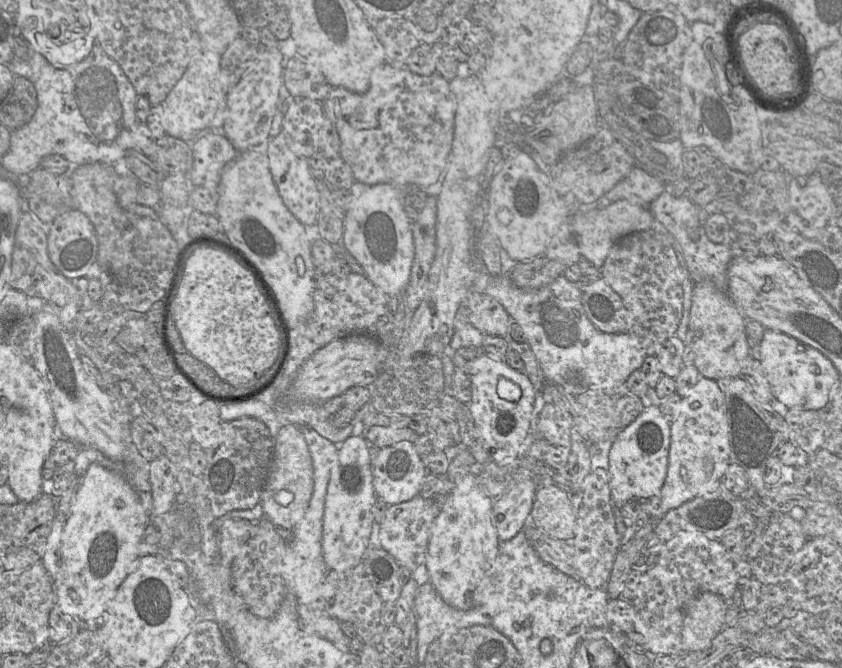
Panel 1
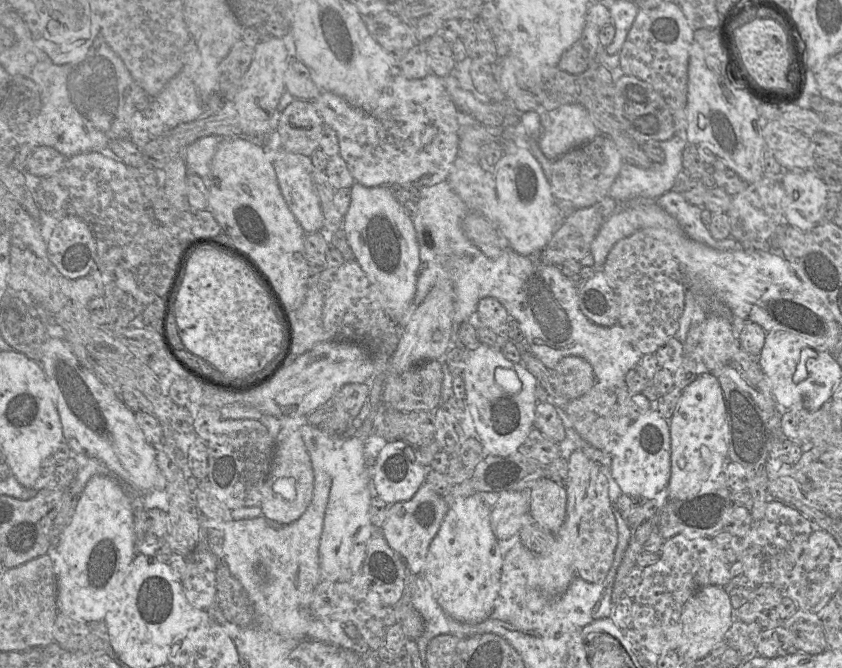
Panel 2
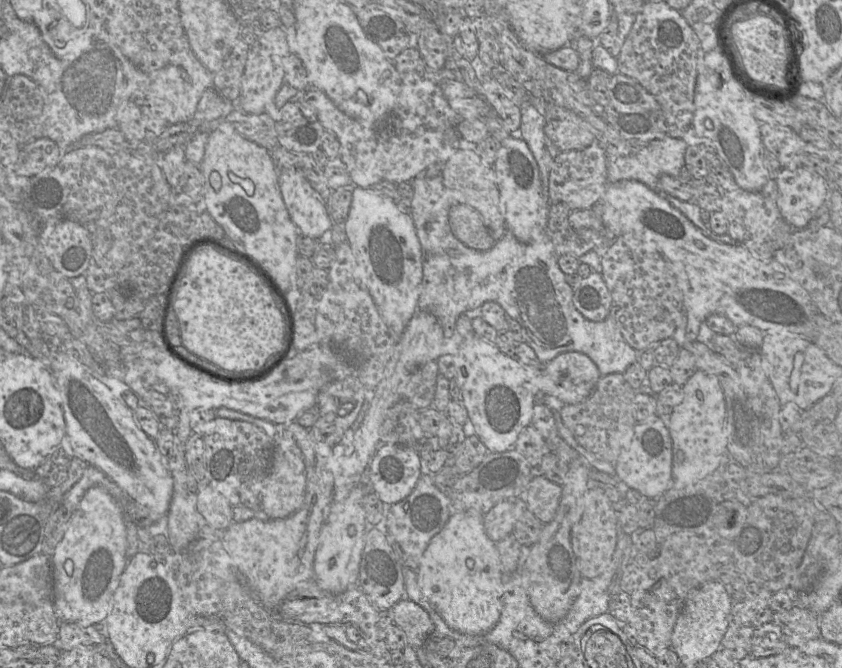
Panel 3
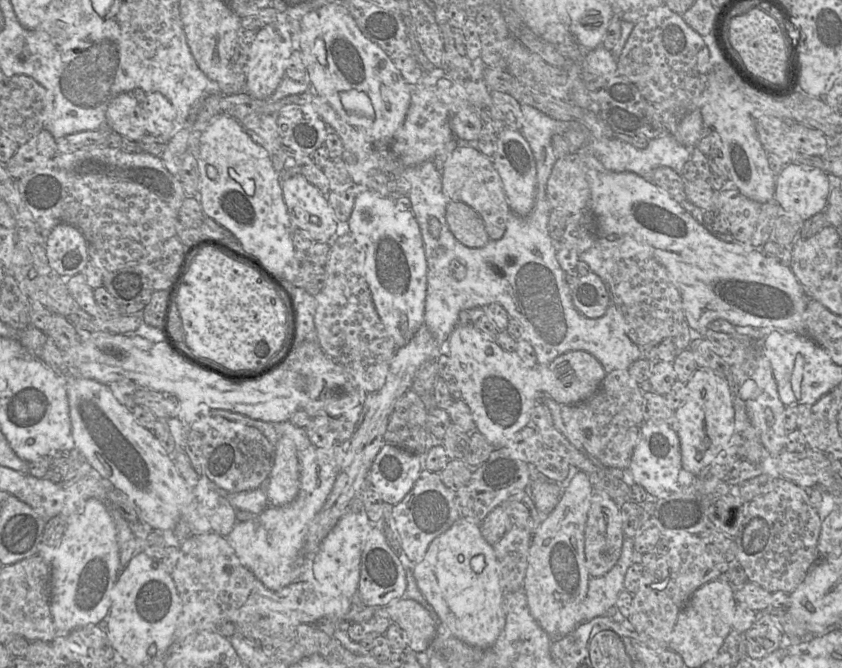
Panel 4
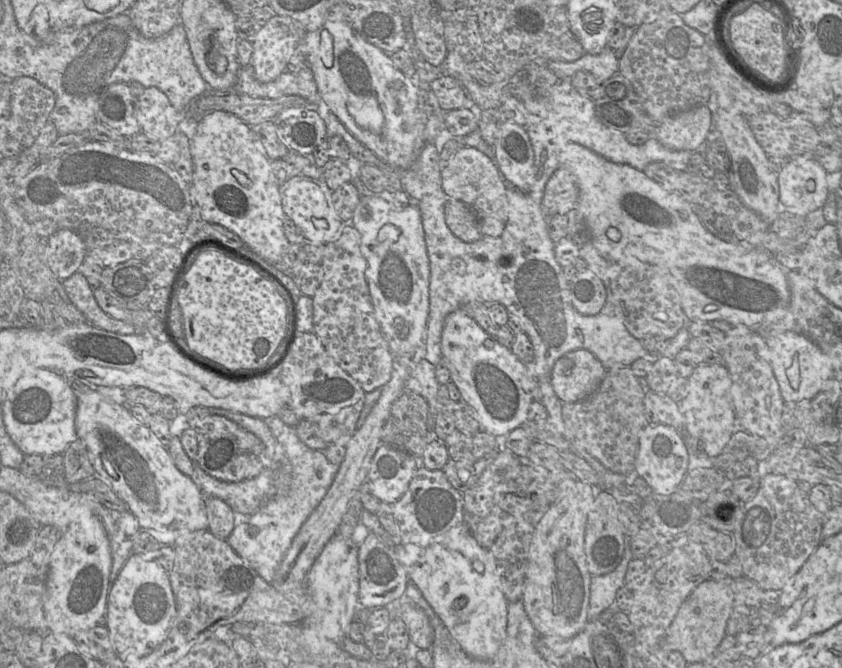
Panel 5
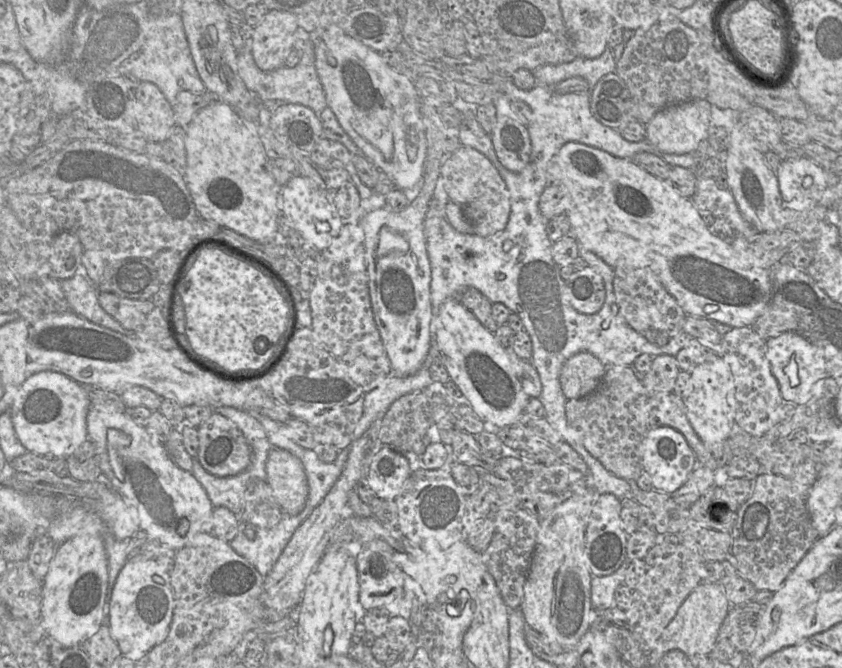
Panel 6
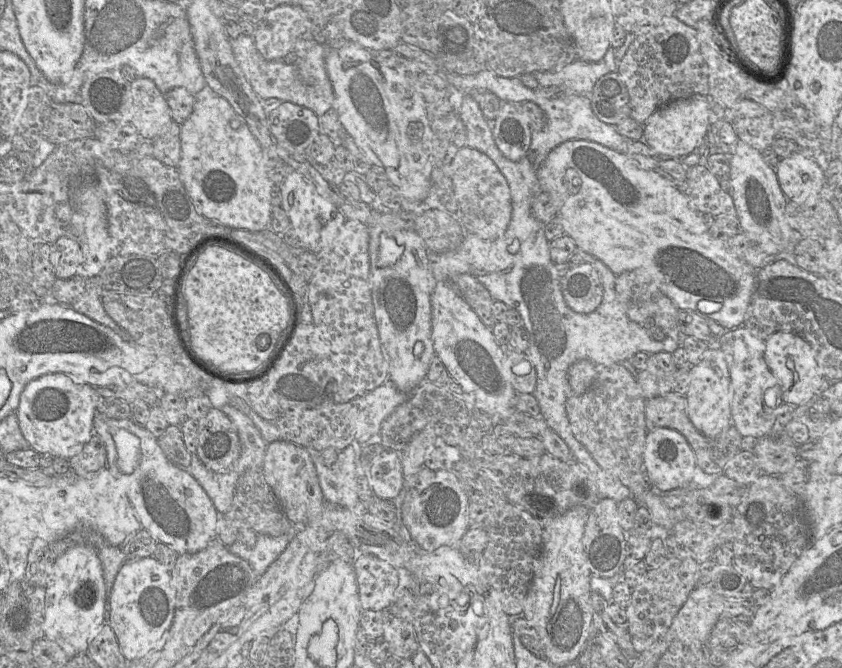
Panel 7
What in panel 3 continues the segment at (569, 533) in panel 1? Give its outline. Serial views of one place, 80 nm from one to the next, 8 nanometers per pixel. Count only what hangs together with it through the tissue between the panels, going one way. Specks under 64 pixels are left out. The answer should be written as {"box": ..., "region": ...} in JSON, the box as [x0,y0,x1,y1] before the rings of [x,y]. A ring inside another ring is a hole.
{"box":[524,474,562,523],"region":[[[537,474],[531,480],[524,499],[530,511],[543,523],[550,522],[558,509],[562,485]]]}

